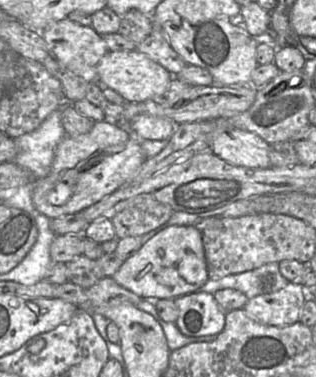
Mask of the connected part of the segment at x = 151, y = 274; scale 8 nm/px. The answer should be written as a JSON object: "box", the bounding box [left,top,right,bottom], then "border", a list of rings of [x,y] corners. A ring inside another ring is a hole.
{"box":[112,226,209,299],"border":[[[168,226],[149,239],[134,255],[125,259],[112,278],[142,299],[176,299],[199,291],[209,275],[202,233],[194,226]]]}

